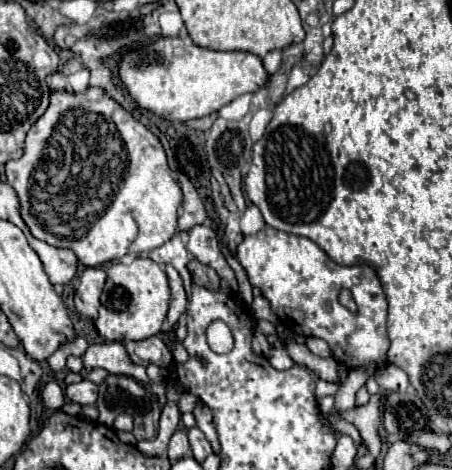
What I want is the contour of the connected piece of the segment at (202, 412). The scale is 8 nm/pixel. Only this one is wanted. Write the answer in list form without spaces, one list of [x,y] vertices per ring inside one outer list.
[[[199,403],[193,410],[195,418],[197,418],[197,426],[203,430],[203,434],[207,434],[207,440],[213,448],[215,454],[221,452],[221,446],[219,446],[219,440],[217,440],[217,432],[215,432],[215,426],[213,424],[213,416],[207,407],[202,403]]]

